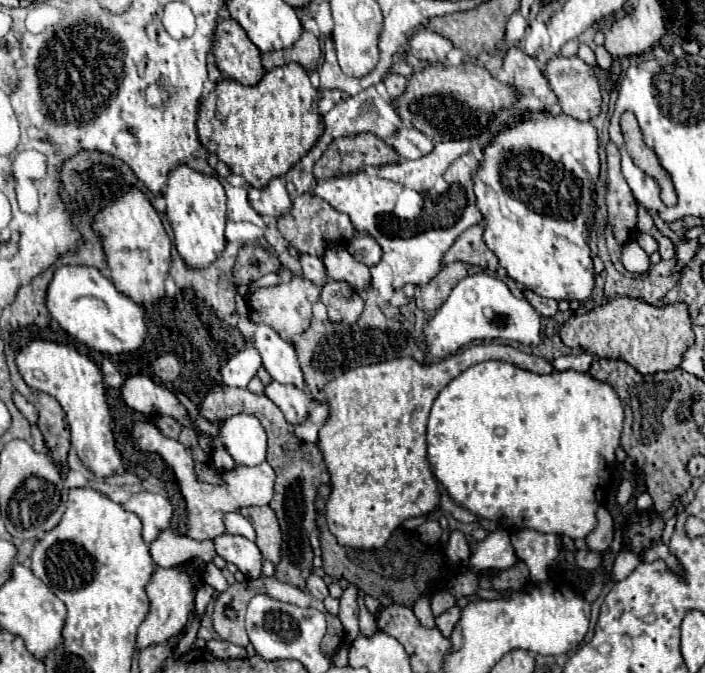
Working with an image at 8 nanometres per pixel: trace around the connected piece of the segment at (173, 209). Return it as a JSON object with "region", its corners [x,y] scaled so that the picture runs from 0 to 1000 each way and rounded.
{"region":[[[252,244],[241,253],[233,279],[235,321],[247,345],[247,363],[252,377],[270,398],[289,398],[301,392],[321,366],[318,333],[321,333],[321,288],[306,262],[287,259],[264,244]]]}

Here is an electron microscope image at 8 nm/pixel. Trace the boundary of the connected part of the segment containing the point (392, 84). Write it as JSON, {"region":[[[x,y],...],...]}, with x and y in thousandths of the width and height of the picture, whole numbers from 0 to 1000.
{"region":[[[550,107],[548,116],[545,116],[545,128],[548,128],[550,140],[553,140],[556,146],[562,146],[562,143],[567,143],[567,140],[573,137],[573,131],[576,131],[576,116],[573,116],[570,110]]]}

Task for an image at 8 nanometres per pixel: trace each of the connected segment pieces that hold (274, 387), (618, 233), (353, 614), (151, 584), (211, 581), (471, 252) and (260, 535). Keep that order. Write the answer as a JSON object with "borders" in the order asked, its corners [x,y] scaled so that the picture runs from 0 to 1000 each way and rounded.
{"borders":[[[[386,565],[374,574],[374,585],[403,612],[411,630],[426,630],[426,624],[431,624],[431,618],[437,615],[440,588],[417,571],[397,571]]],[[[865,211],[860,214],[862,232],[862,285],[860,285],[860,306],[862,306],[862,330],[877,363],[894,357],[894,345],[902,339],[902,297],[879,259],[879,226]]],[[[494,868],[485,889],[482,889],[482,909],[479,918],[485,921],[491,951],[499,954],[511,939],[508,939],[508,903],[505,903],[505,889],[508,889],[508,871]]],[[[218,841],[218,850],[207,868],[207,883],[213,892],[213,912],[196,933],[196,942],[193,942],[196,963],[233,954],[264,930],[267,915],[275,906],[275,889],[278,889],[281,871],[284,871],[284,856],[278,850],[261,850],[255,841],[244,841],[244,844]]],[[[301,835],[295,837],[289,850],[289,863],[292,868],[301,871],[306,878],[316,880],[323,872],[323,865],[315,853],[315,848],[309,845]]],[[[675,333],[664,339],[650,357],[641,363],[641,368],[630,377],[627,395],[638,389],[661,389],[670,395],[681,395],[689,401],[704,401],[706,398],[706,383],[701,374],[692,371],[692,366],[684,357],[684,333]]],[[[357,752],[357,755],[343,755],[340,764],[355,773],[355,779],[363,788],[363,811],[369,814],[374,832],[383,832],[389,838],[397,835],[397,782],[391,773],[391,764],[386,761],[383,752]]]]}

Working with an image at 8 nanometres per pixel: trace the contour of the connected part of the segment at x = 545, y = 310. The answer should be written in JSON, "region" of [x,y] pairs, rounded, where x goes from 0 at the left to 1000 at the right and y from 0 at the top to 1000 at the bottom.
{"region":[[[743,431],[743,443],[769,467],[769,470],[786,470],[791,464],[791,452],[783,443],[769,443],[757,437],[755,431]]]}

